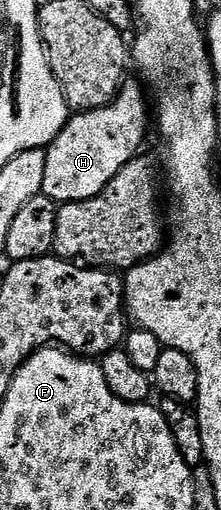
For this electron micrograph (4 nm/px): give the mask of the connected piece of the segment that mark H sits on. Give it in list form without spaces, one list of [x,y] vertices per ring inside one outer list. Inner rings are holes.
[[[121,84],[107,105],[101,106],[100,109],[77,112],[64,122],[63,128],[52,138],[44,153],[44,180],[49,200],[53,203],[67,203],[95,197],[108,184],[112,174],[119,171],[120,166],[133,156],[132,136],[139,131],[140,124],[144,121],[145,90],[141,89],[136,85]]]

